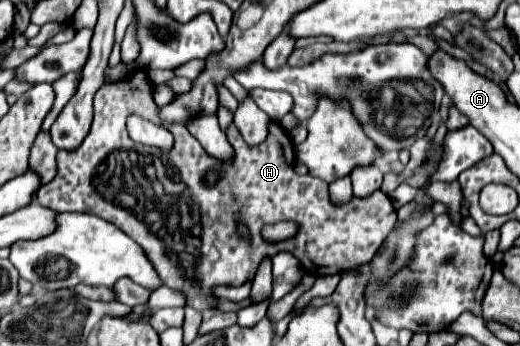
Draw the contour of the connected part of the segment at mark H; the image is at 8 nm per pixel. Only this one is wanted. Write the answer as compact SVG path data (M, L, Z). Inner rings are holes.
M129 73L121 83L105 83L95 93L95 117L89 135L79 149L67 153L57 153L57 175L53 181L41 185L37 191L37 201L53 211L79 211L97 215L141 245L149 261L153 263L161 283L185 295L185 307L193 307L203 315L213 315L219 307L219 299L211 291L219 285L241 285L251 279L263 257L273 257L279 251L293 253L307 273L337 275L341 271L365 265L373 259L375 251L381 247L385 235L395 227L397 213L391 199L383 191L373 191L369 197L353 197L345 205L333 205L329 199L329 185L311 175L297 175L293 171L295 153L291 137L277 123L271 123L269 137L257 145L249 147L235 125L227 129L229 143L235 149L231 163L217 161L201 149L199 141L179 123L163 123L157 117L157 107L153 105L153 89L147 73ZM129 115L139 115L153 123L161 123L175 137L175 147L167 153L155 147L137 145L129 139L125 131L125 121ZM279 221L295 221L297 235L283 241L265 241L261 231L265 225ZM237 223L245 223L251 231L247 239L239 239L235 233Z

